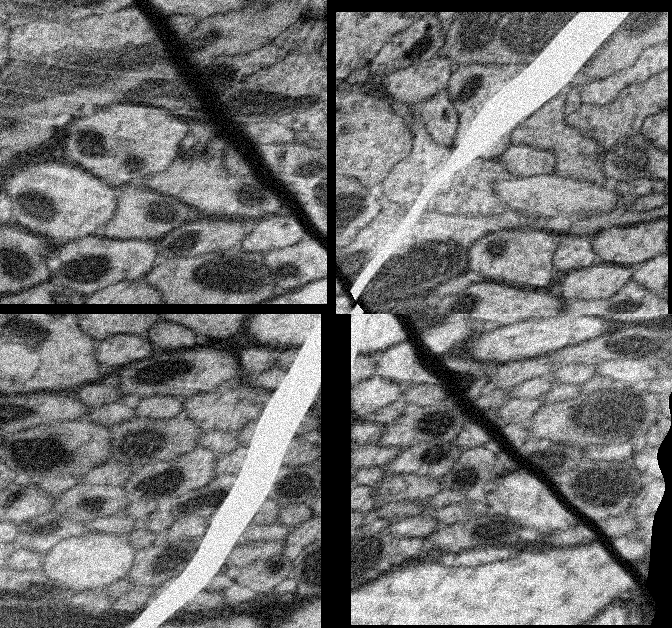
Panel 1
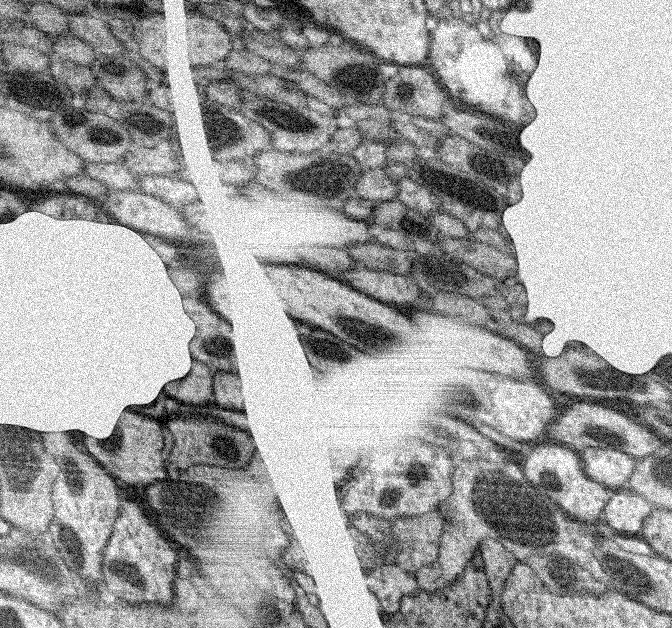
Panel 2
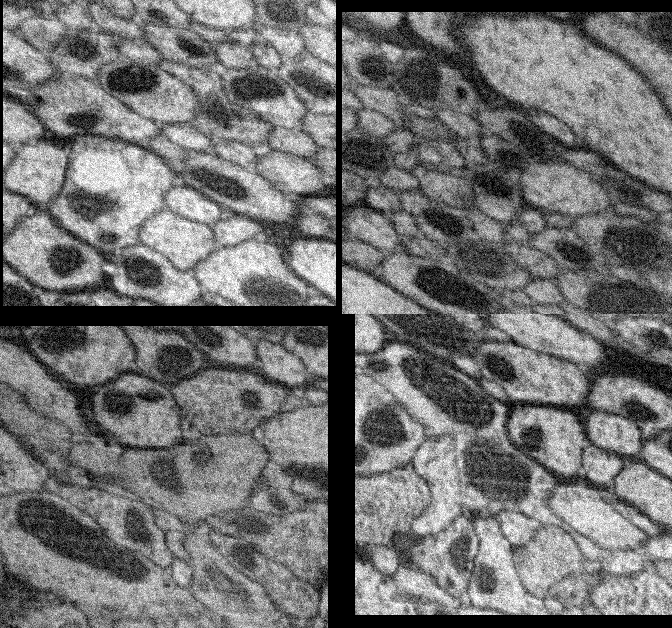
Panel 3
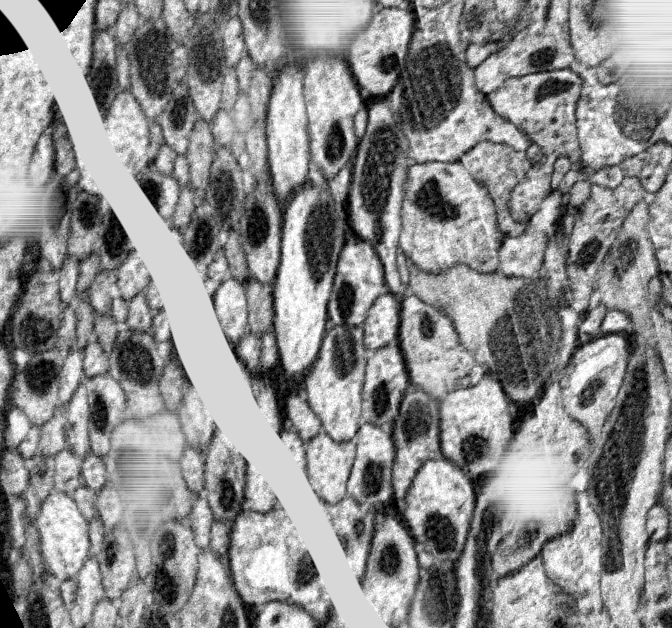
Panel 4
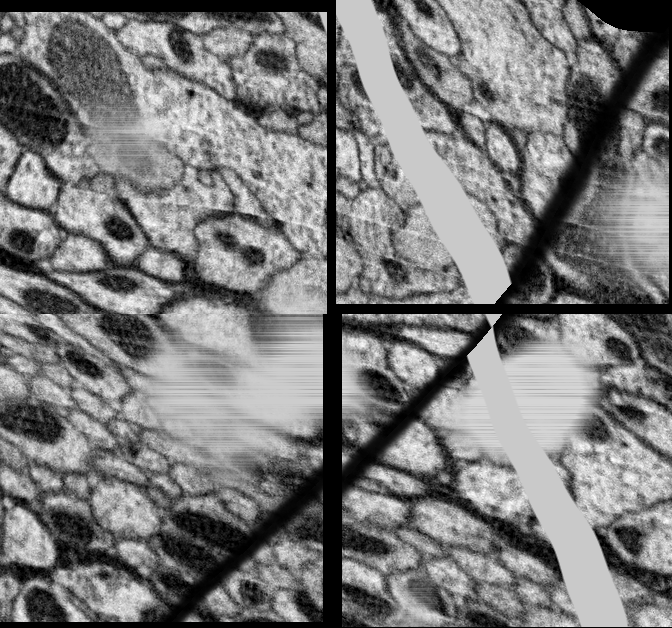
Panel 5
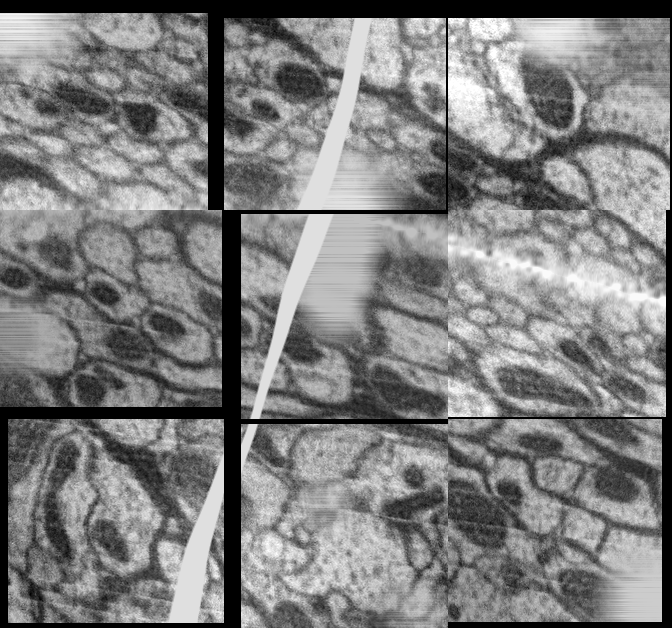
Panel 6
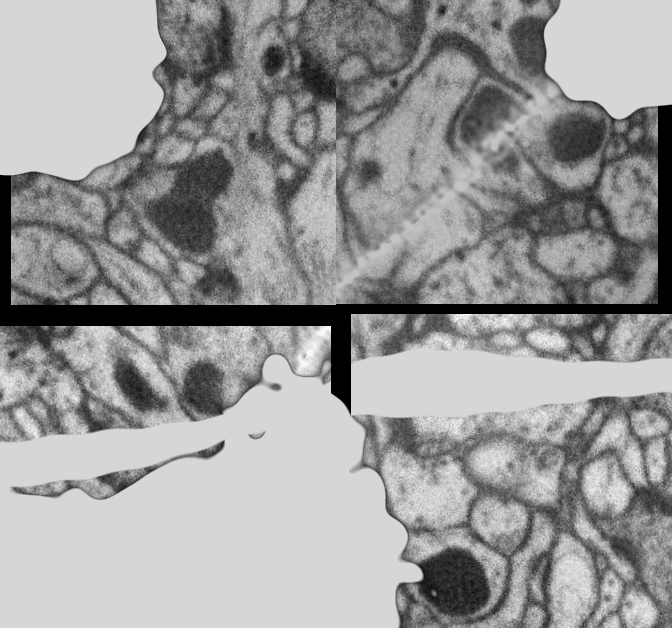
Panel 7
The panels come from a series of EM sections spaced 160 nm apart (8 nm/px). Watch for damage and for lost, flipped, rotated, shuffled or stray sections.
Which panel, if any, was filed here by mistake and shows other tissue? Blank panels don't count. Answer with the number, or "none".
7

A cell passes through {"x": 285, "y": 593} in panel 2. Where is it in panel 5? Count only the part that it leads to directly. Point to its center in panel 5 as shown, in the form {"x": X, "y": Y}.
{"x": 292, "y": 177}

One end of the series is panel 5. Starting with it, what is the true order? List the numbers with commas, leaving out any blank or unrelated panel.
5, 6, 2, 4, 3, 1

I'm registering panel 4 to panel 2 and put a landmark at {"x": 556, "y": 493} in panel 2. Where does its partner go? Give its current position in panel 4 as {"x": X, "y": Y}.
{"x": 398, "y": 54}

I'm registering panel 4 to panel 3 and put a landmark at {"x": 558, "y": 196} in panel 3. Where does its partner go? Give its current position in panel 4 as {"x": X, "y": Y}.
{"x": 129, "y": 120}

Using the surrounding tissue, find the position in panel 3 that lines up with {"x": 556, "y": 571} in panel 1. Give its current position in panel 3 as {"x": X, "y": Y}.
{"x": 613, "y": 133}

